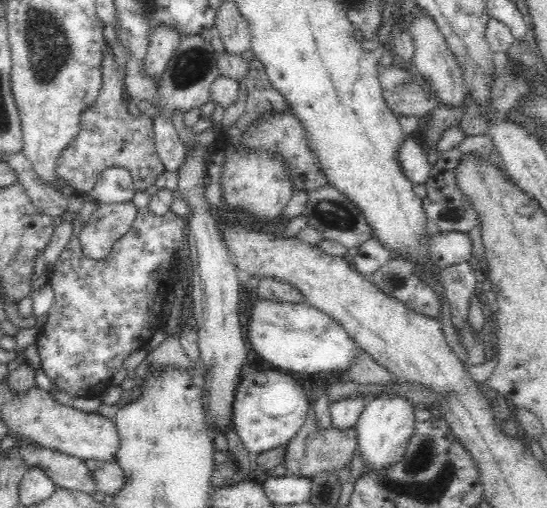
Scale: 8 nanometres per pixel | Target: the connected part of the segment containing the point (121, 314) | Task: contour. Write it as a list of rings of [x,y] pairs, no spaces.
[[[110,167],[100,173],[94,188],[85,193],[86,202],[73,218],[73,233],[69,243],[60,253],[54,268],[50,270],[47,284],[52,287],[55,297],[44,325],[38,330],[35,340],[38,357],[44,374],[52,380],[54,388],[66,392],[77,399],[102,398],[104,390],[110,386],[110,378],[116,373],[128,356],[150,341],[164,323],[163,306],[168,304],[169,293],[174,286],[174,254],[184,250],[186,216],[176,216],[171,211],[156,216],[146,207],[138,209],[132,226],[124,236],[114,242],[108,256],[100,260],[88,258],[83,253],[79,236],[84,225],[89,222],[94,210],[102,204],[121,203],[130,200],[137,192],[130,171],[120,167]]]

